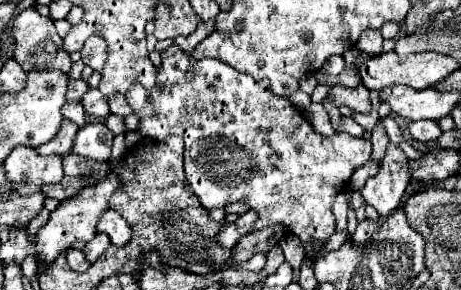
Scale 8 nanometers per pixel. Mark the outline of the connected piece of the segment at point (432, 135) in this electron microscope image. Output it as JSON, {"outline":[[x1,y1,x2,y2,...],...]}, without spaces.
{"outline":[[412,121,412,123,408,125,408,131,410,131,410,135,412,135,416,141,420,141,420,143,424,143,424,141,434,141,434,139,438,139,438,137,442,135,442,129,438,127,436,121]]}

